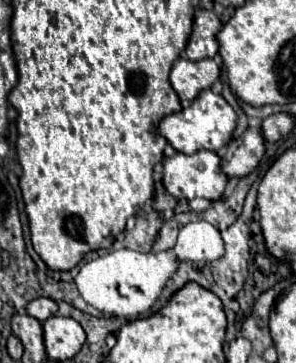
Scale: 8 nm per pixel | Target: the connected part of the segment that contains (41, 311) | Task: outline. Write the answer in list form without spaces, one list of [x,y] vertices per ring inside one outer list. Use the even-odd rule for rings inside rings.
[[[40,297],[40,299],[30,301],[28,307],[26,307],[26,313],[28,313],[30,317],[38,319],[38,321],[44,321],[44,319],[56,315],[56,311],[58,311],[58,305],[56,305],[54,301],[46,299],[46,297]]]

